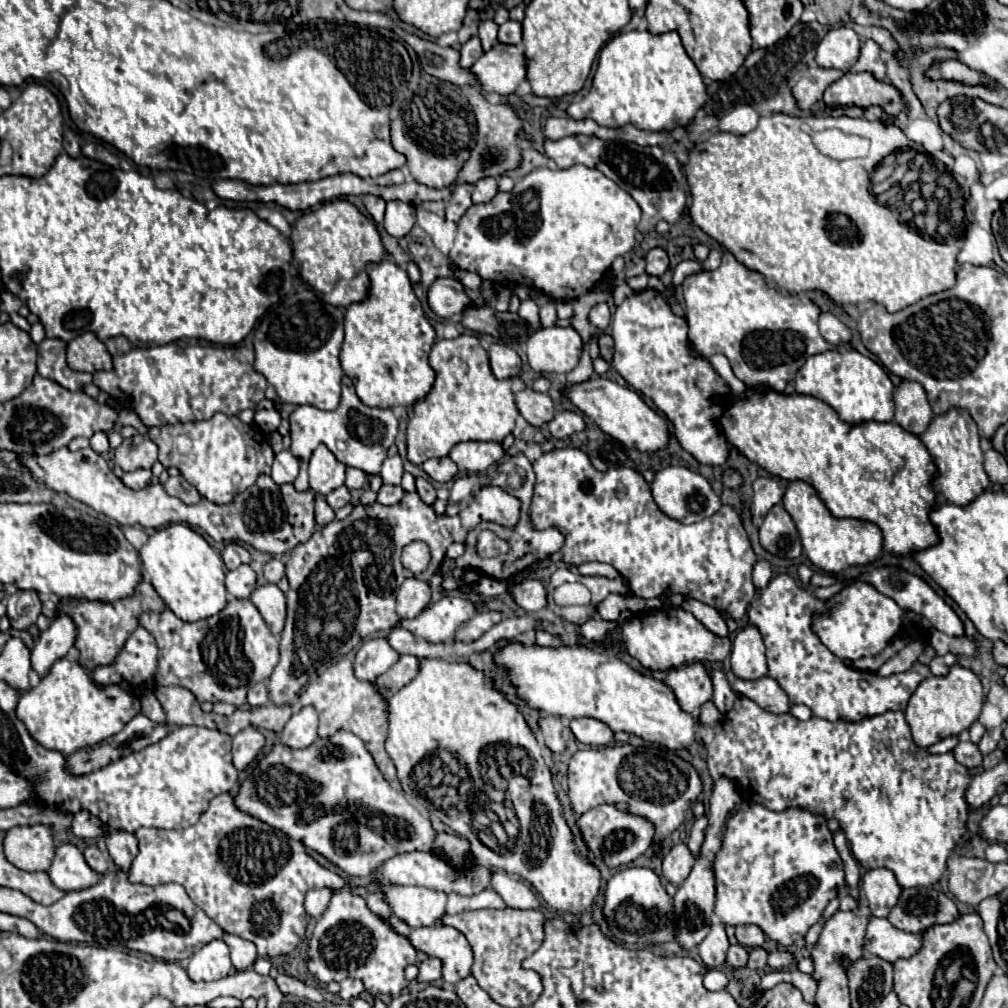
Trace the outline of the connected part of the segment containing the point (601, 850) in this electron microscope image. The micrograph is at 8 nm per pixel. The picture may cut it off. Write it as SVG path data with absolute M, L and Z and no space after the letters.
M601 804L587 810L585 814L581 814L577 826L583 832L583 840L587 842L589 850L593 850L593 854L599 856L609 868L633 862L635 858L645 854L655 840L655 826L647 818L631 812L619 812L611 804Z

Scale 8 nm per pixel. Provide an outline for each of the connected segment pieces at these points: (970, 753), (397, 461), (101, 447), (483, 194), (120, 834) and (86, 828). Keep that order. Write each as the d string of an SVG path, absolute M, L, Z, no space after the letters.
M959 742L955 748L953 748L953 756L959 764L967 766L967 768L973 768L973 766L981 766L981 758L983 754L979 752L977 744L973 742Z
M397 454L397 456L391 456L391 458L387 458L385 462L383 462L383 466L381 466L381 478L383 478L383 482L385 484L401 484L401 478L403 478L403 460L401 460L401 456Z
M95 432L95 434L91 436L91 448L93 448L95 452L99 452L99 454L107 452L107 450L109 450L109 440L107 440L107 432Z
M483 178L475 184L473 190L473 204L485 204L497 194L497 180L495 178Z
M117 830L117 832L107 832L107 850L111 860L123 870L127 872L133 864L133 858L137 856L137 838L129 832Z
M79 810L73 818L73 834L79 838L97 838L103 834L103 824L97 816L91 816L89 810Z

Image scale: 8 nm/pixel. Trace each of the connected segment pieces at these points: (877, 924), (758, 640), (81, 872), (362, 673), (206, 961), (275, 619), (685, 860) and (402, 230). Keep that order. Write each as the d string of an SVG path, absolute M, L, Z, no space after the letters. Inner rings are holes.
M871 918L867 926L867 946L865 950L887 960L895 962L899 958L911 958L923 946L921 934L909 934L895 928L887 918Z
M745 626L737 632L731 650L731 670L741 680L757 680L767 674L765 644L755 626Z
M69 842L57 844L55 858L47 874L51 882L65 892L83 890L99 882L99 874L89 868L89 864L83 858L83 852Z
M385 638L367 640L355 654L355 678L375 682L377 676L385 674L397 662L397 658L399 654L387 644Z
M209 942L189 958L187 974L193 980L219 980L233 972L229 948L225 942Z
M265 584L253 590L251 598L249 598L261 612L261 616L265 618L265 622L269 624L271 632L275 636L279 636L279 632L283 630L285 624L285 594L279 590L277 584Z
M679 842L663 858L663 876L671 884L679 886L689 876L693 862L695 862L695 856L689 850L689 846L685 842Z
M393 200L387 202L387 212L385 212L385 230L395 236L395 238L403 238L411 232L411 228L415 226L415 218L413 218L413 210L409 204L401 202L401 200Z

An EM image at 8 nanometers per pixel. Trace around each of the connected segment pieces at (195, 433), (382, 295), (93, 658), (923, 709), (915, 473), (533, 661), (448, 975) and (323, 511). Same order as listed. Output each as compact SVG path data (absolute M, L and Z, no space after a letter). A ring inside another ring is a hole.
M217 412L209 420L181 424L179 430L177 424L149 428L149 438L153 438L153 442L159 446L159 462L165 468L177 466L181 476L213 504L231 504L233 498L251 488L259 476L271 474L271 464L275 458L273 448L269 440L263 438L261 430L257 430L253 424L245 424L237 416L227 416L223 412ZM177 434L185 434L189 438L189 450L177 450Z
M383 260L381 264L369 264L367 272L371 278L367 300L351 304L345 314L341 366L353 380L357 396L367 406L409 408L425 400L435 384L435 370L429 366L435 330L425 318L423 306L401 266Z
M145 578L139 580L139 584L131 596L115 600L115 602L101 602L101 600L87 602L87 600L77 600L77 598L61 598L61 604L59 604L59 612L71 616L77 626L75 648L79 650L81 666L85 666L85 670L89 670L89 672L93 672L99 666L109 666L117 660L127 638L139 626L137 624L139 614L145 610L157 610L157 612L165 610L165 602L155 592L153 584Z
M953 666L947 676L931 676L915 690L915 694L909 700L909 706L905 710L905 720L911 728L913 740L917 746L927 748L935 744L935 738L949 738L959 736L963 730L969 730L973 722L979 720L981 708L983 708L983 686L981 680L963 666Z
M749 388L747 394L749 398L745 398L745 402L735 400L733 406L727 408L725 418L721 418L729 446L739 448L749 460L757 462L773 476L791 482L809 482L833 516L877 524L883 532L883 548L895 556L911 558L913 554L939 544L941 538L929 518L939 506L939 496L933 488L937 466L919 436L905 432L897 422L863 422L851 426L843 422L831 406L813 396L785 396L777 392L759 394Z
M509 644L495 652L495 662L509 672L511 682L529 706L545 714L563 718L593 716L605 722L613 732L623 730L669 750L689 748L697 740L701 722L679 706L673 690L661 680L635 672L613 654L585 646L541 648L537 644Z
M441 924L431 928L415 928L409 940L415 950L441 960L443 980L447 984L457 984L471 974L473 950L459 930Z
M315 494L315 522L319 526L325 526L333 518L335 518L335 512L331 510L331 506L325 502L325 498L321 494Z

